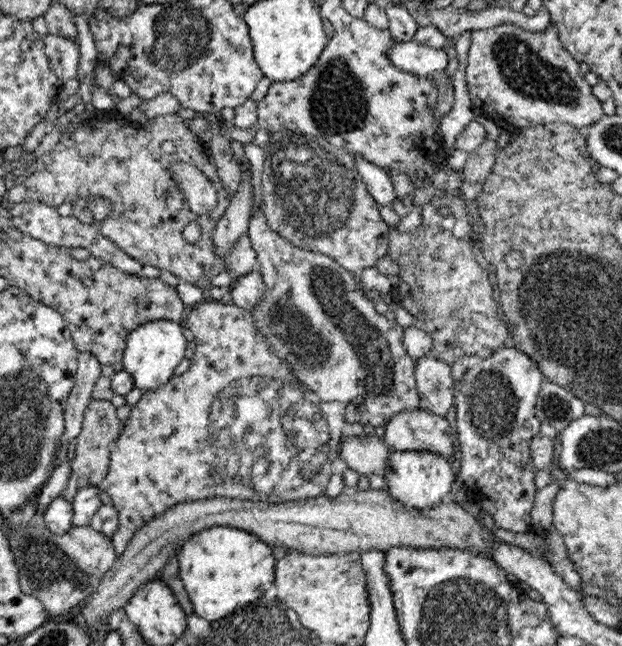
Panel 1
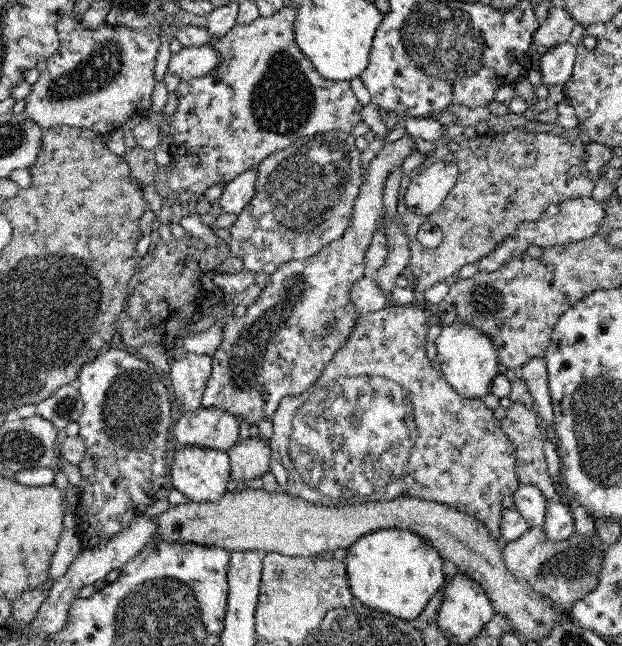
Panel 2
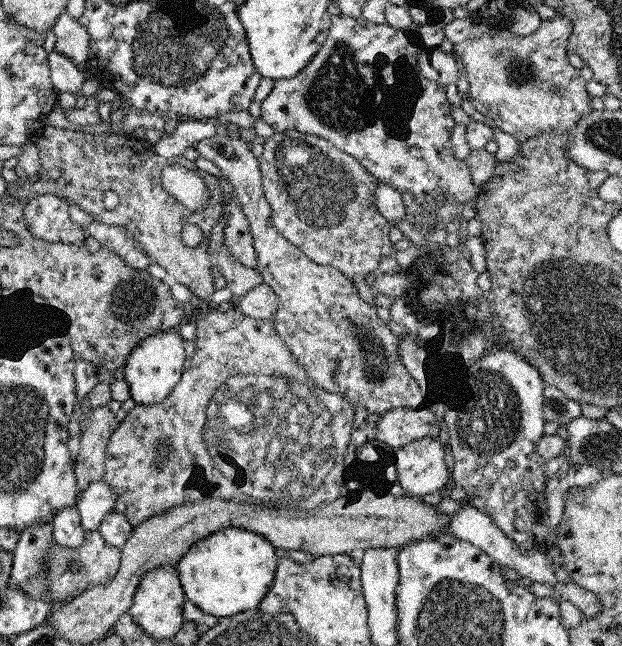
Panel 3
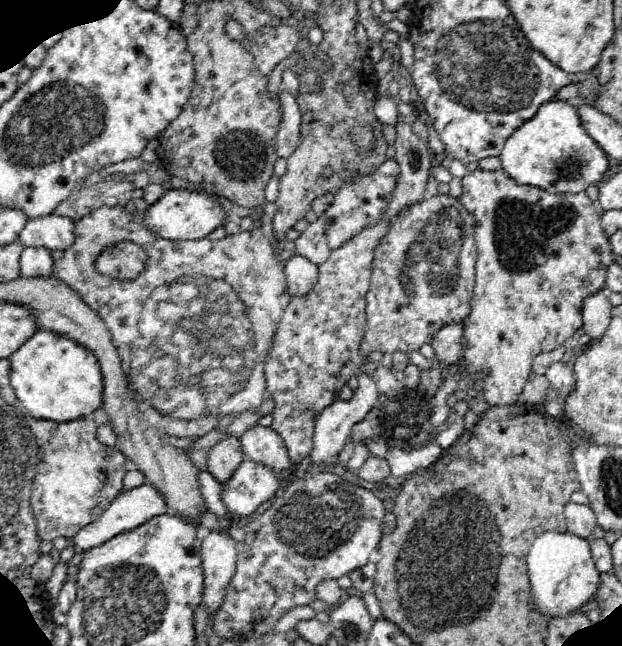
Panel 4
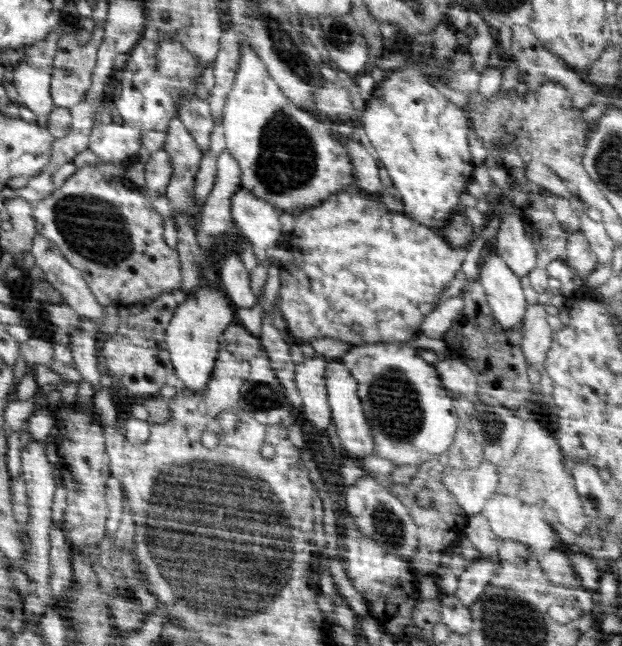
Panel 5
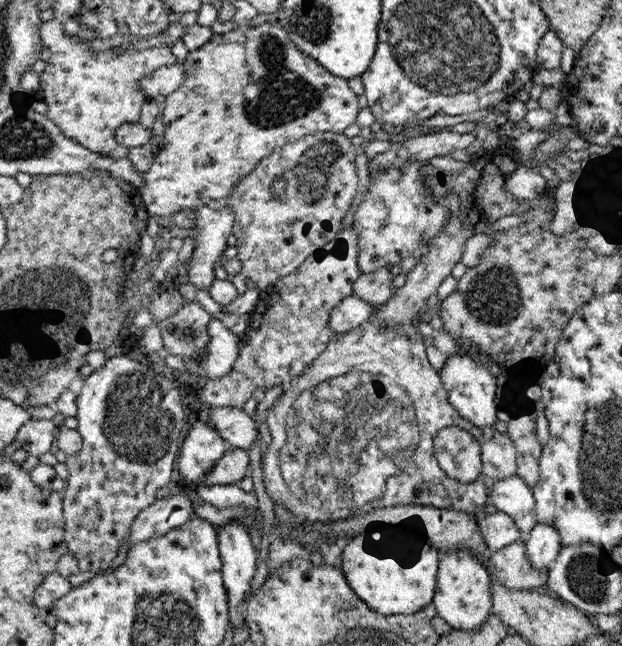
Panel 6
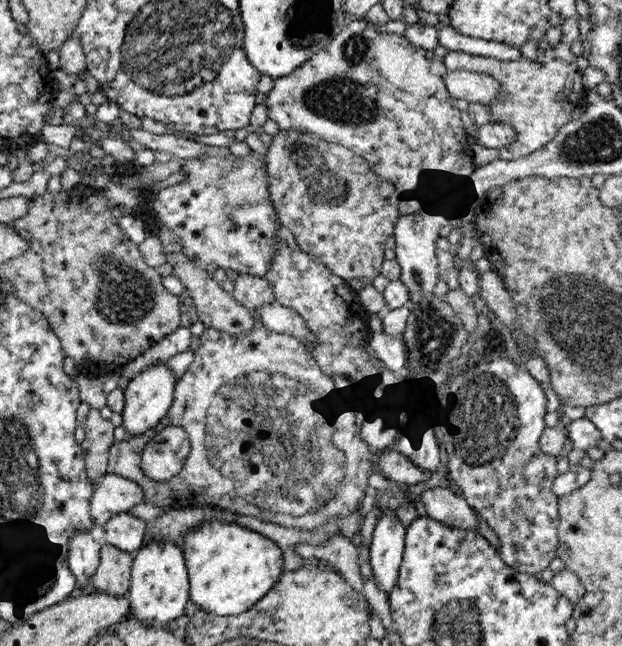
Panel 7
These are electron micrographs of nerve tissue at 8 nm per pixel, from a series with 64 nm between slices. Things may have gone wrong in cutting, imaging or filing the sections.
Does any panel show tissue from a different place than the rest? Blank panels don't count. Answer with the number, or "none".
5

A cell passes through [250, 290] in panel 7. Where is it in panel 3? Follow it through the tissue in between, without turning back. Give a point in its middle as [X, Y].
[240, 279]

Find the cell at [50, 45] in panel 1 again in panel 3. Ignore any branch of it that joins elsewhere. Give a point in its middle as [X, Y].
[65, 76]

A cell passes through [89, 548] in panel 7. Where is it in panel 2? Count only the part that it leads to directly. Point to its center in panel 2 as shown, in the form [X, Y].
[559, 523]

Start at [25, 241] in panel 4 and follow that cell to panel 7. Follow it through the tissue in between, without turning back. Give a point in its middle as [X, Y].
[114, 495]

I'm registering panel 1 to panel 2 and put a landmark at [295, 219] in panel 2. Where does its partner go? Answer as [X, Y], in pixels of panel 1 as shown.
[326, 219]

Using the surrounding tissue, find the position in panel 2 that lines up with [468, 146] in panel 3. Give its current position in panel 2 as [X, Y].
[153, 146]

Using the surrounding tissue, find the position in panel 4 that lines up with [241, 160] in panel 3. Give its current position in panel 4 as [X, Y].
[416, 180]

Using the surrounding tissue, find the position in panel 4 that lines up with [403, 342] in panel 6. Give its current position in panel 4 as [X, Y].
[248, 252]

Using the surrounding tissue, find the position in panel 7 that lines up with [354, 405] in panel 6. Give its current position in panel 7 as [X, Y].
[267, 405]

